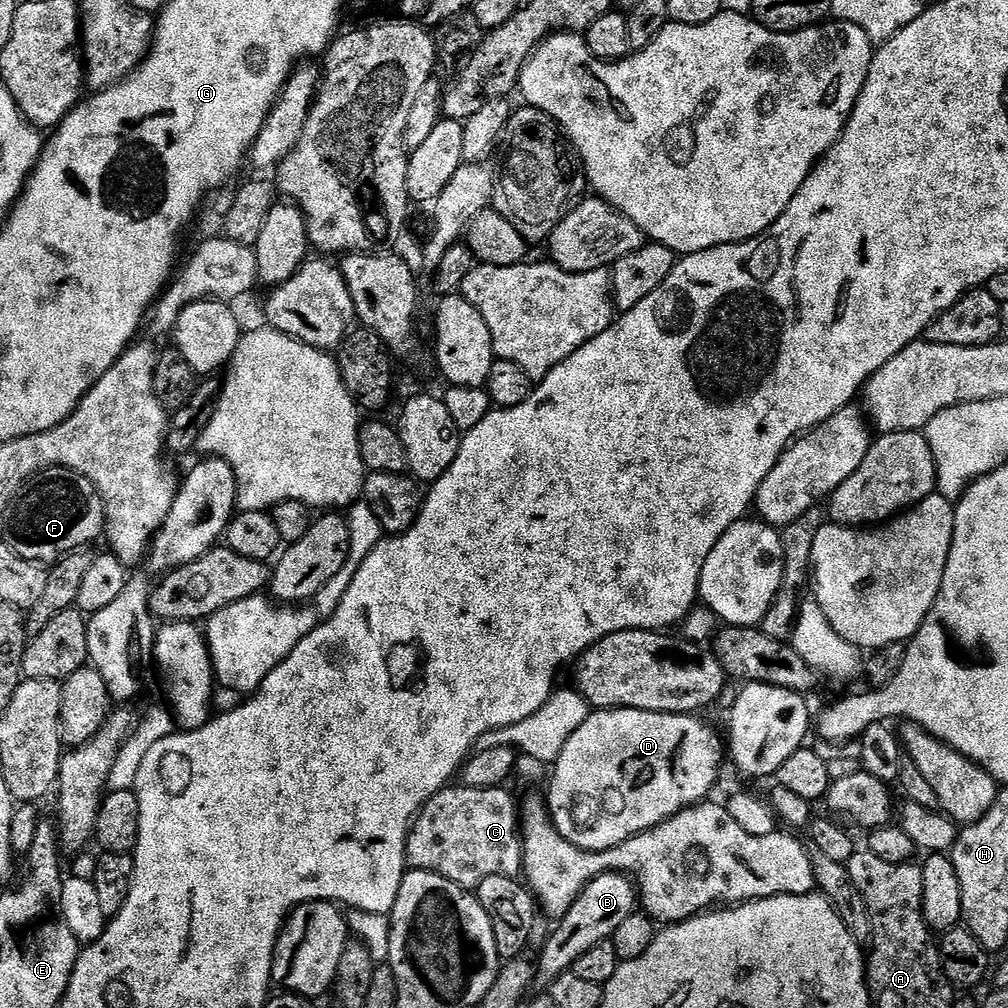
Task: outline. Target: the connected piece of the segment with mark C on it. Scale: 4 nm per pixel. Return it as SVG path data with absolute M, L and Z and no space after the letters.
M449 786L431 796L408 831L407 867L433 872L465 890L475 890L486 878L519 877L524 870L520 808L506 789Z

